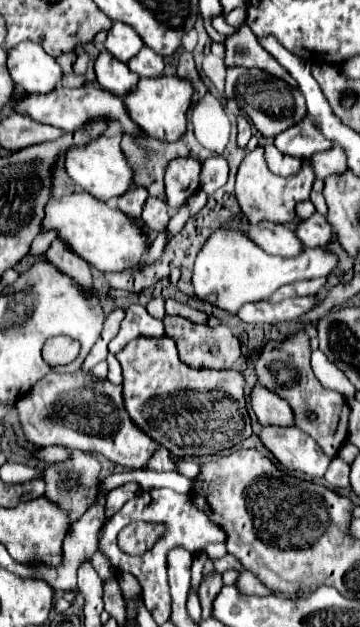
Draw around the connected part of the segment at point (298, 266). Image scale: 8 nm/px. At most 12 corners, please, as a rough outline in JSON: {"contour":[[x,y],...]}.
{"contour":[[214,231],[196,259],[196,299],[238,313],[280,285],[326,277],[330,249],[270,257]]}

